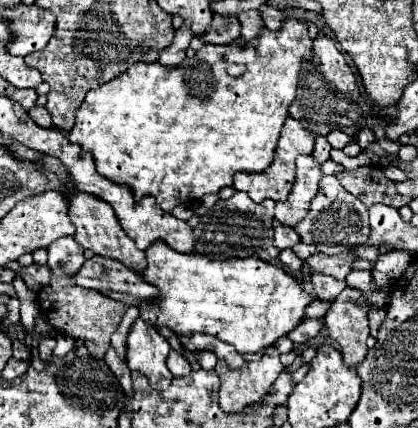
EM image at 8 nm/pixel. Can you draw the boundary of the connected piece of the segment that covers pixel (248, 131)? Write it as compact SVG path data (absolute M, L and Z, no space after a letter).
M285 18L279 32L265 30L245 48L241 42L227 46L207 44L193 58L185 58L173 68L159 62L139 62L121 76L87 92L77 110L69 140L77 142L83 152L93 154L101 176L129 186L135 200L155 196L159 206L171 212L179 204L195 202L209 192L231 186L235 172L263 172L271 166L279 132L295 100L303 58L311 58L307 26L297 18Z

